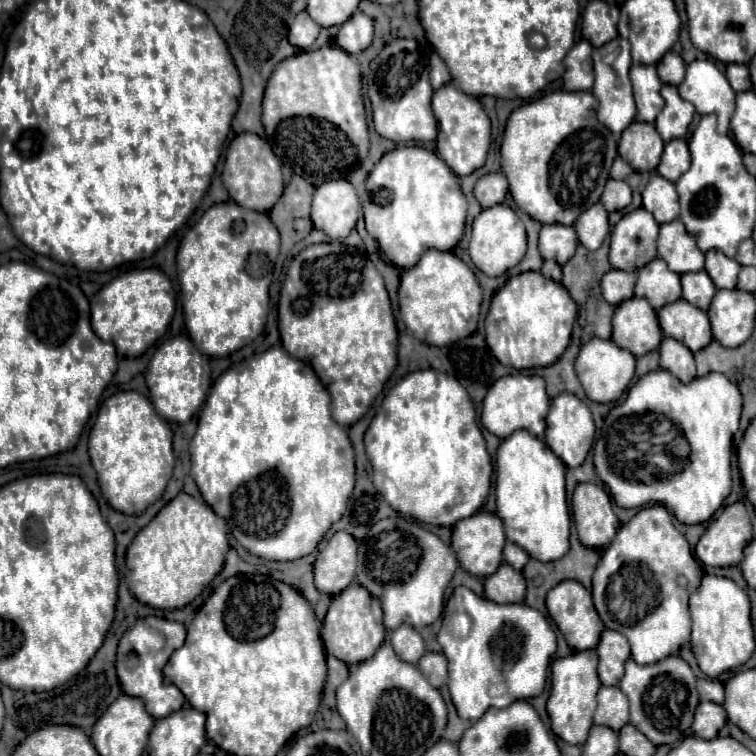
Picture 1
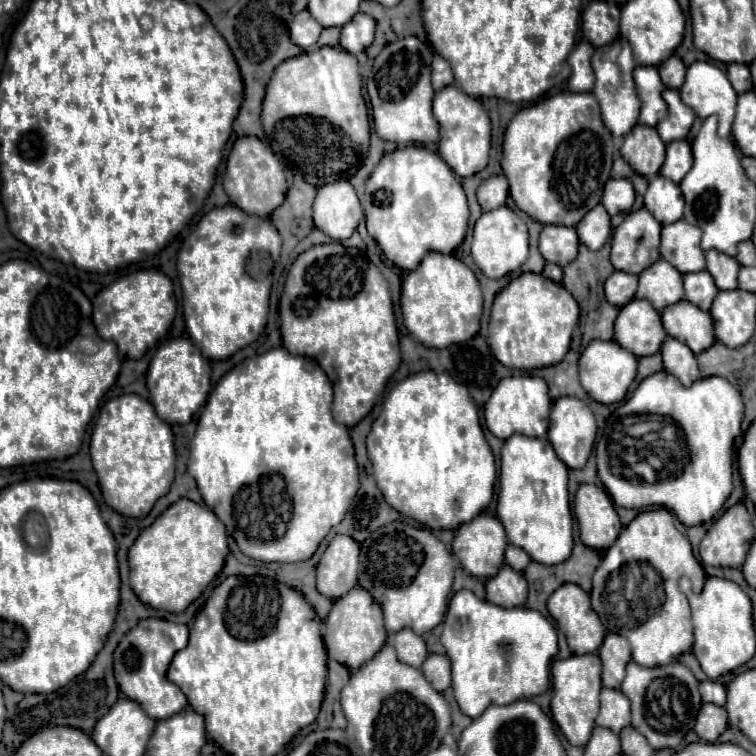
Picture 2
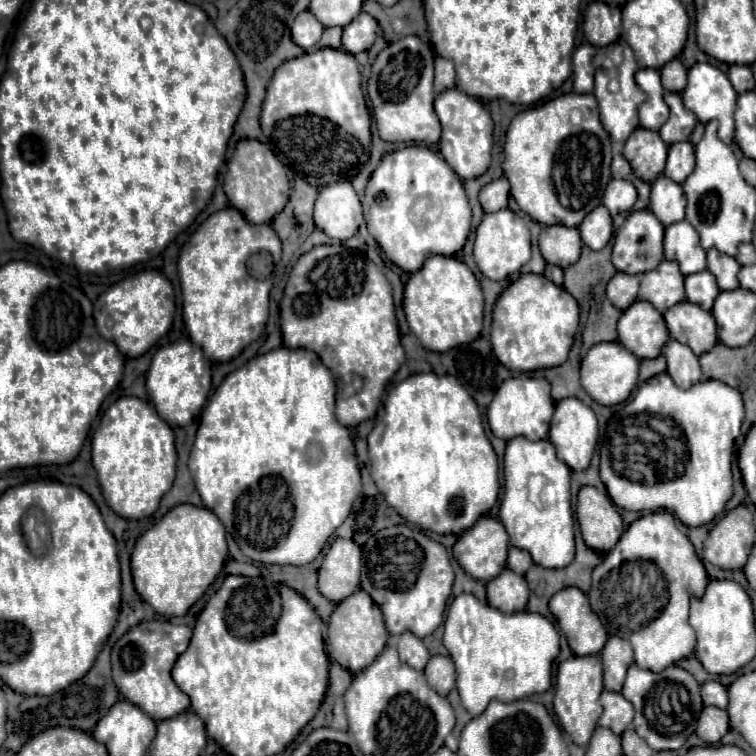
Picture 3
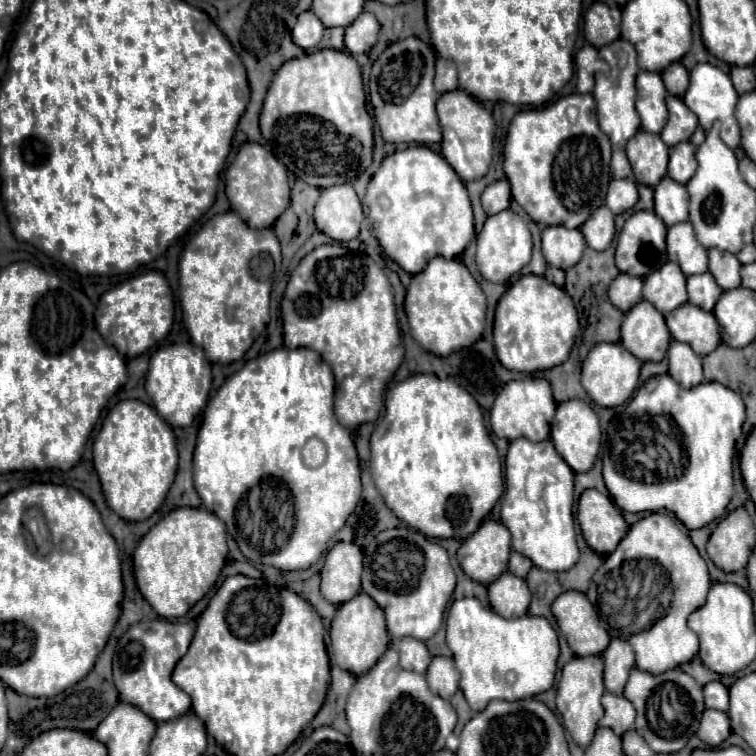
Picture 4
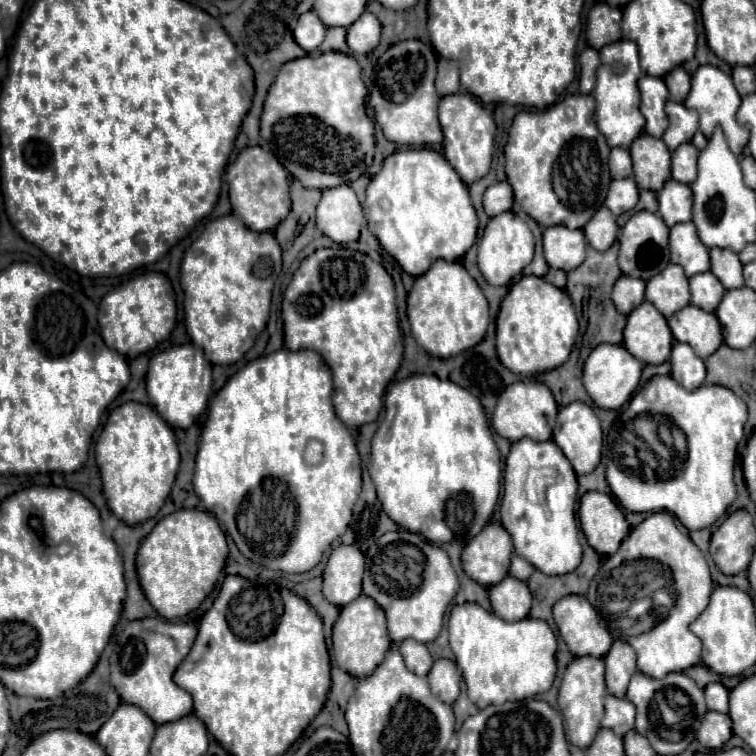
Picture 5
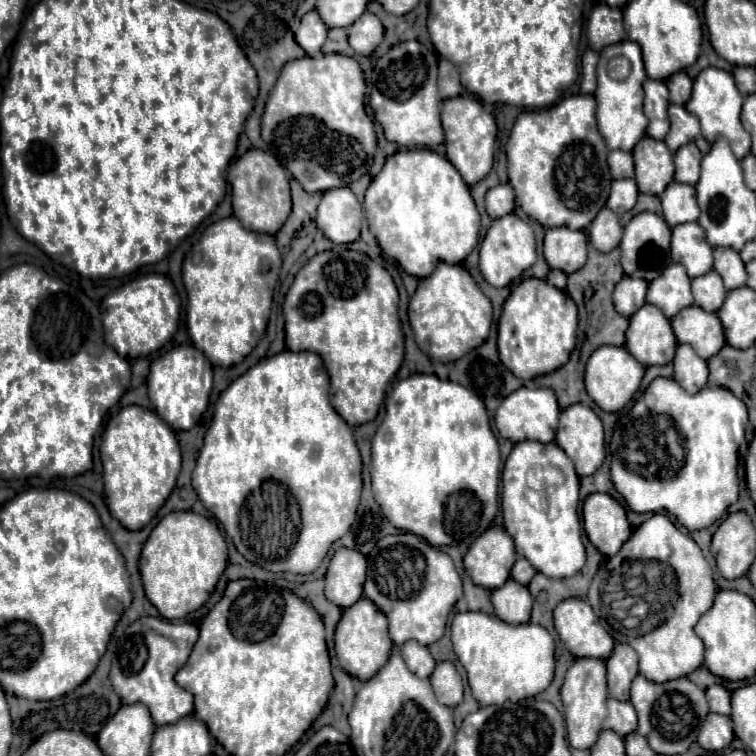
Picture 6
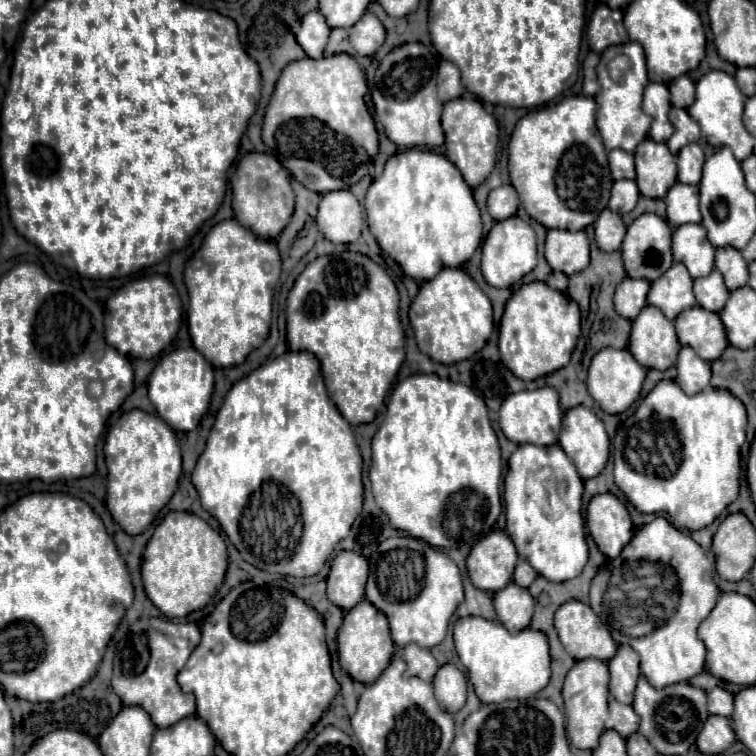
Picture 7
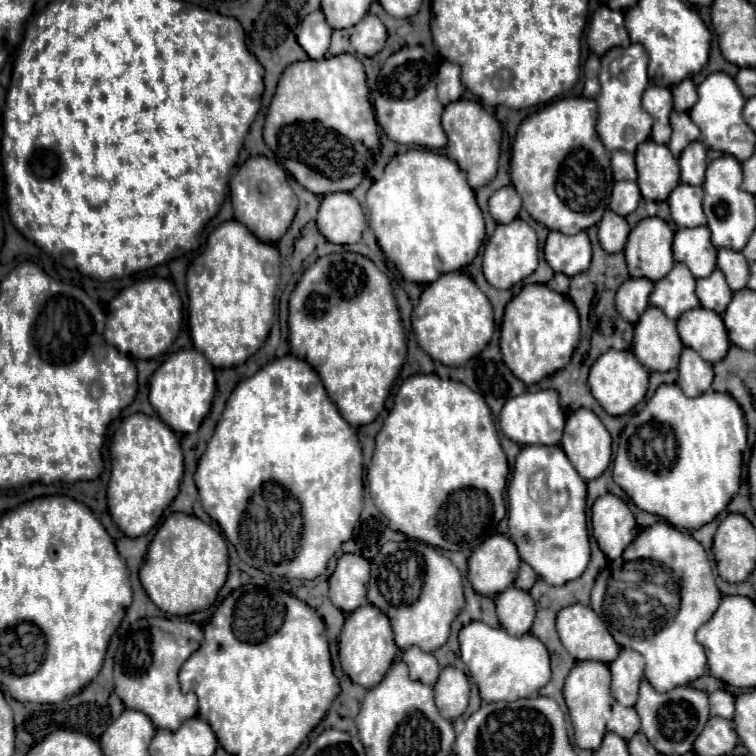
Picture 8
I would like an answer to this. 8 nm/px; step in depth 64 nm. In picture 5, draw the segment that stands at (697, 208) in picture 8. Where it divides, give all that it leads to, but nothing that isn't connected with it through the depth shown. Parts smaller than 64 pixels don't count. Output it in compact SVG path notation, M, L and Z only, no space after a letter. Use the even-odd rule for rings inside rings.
M668 180L668 184L664 184L656 196L660 204L660 216L668 226L692 220L692 190L688 184Z

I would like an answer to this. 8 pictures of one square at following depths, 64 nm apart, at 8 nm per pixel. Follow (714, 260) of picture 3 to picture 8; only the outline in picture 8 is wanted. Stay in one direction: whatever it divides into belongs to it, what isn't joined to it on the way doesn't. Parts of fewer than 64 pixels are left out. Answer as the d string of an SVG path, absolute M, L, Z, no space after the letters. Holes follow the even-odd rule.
M720 248L718 250L718 268L724 272L728 286L736 292L746 288L748 282L748 262L744 256L736 250L730 248Z

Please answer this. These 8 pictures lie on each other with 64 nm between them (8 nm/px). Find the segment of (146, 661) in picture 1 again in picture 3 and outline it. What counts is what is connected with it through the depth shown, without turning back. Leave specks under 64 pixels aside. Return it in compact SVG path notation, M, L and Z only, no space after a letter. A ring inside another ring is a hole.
M166 620L140 622L130 628L112 648L112 676L122 698L148 712L156 722L188 710L190 698L176 686L170 670L176 658L188 648L190 638L192 630L186 624L170 624Z

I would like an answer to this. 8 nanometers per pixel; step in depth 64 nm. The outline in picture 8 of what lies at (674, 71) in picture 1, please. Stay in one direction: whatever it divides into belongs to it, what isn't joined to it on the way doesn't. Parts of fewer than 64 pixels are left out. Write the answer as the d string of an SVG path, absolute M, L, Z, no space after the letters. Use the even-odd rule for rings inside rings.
M690 78L682 80L680 84L676 84L676 88L670 88L670 90L674 96L676 112L688 112L692 108L692 104L696 104L696 86Z

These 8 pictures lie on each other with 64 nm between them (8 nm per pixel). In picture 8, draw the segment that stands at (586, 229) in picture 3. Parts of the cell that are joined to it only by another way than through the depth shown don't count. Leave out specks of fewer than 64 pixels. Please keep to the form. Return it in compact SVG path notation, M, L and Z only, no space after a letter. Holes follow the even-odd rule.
M612 210L604 212L604 220L600 220L598 224L598 240L606 252L610 254L622 252L628 240L628 234L630 234L630 226L620 214Z

